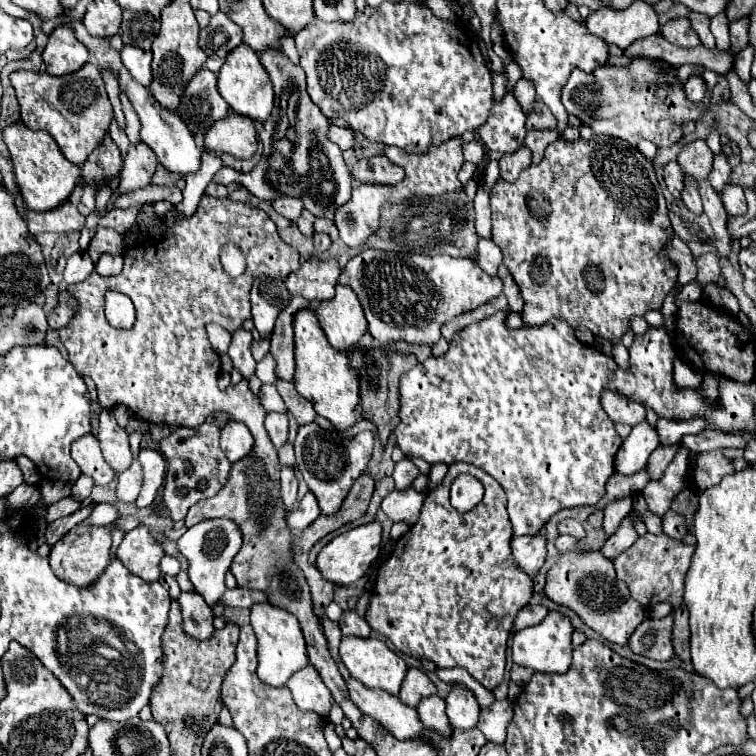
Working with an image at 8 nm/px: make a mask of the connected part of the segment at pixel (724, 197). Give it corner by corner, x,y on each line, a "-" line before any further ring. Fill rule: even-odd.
729,184
721,190
721,202
729,216
743,216
747,212
747,202
743,188
737,184

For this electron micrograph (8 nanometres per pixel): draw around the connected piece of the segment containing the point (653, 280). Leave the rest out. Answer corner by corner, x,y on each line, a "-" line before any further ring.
595,136
591,140
575,140
567,142
563,138
557,138
551,146
547,146
543,160
537,166
529,166
527,170
521,172
517,182
505,182
499,178
491,190
491,210
493,210
493,242
501,248
503,252
503,264
509,268
513,280
517,282
521,296
525,300
523,306
523,322
525,326
539,326
551,318
561,318
567,320
573,328
585,326
589,328
595,336
601,338
615,338
619,340
625,330
629,330
629,320
631,316
643,316
647,310
659,310
665,296
673,290
677,282
677,264
665,254
667,244
675,236
669,216
667,216
667,206
665,198
661,192
661,186
655,176
653,162
647,160
635,146
627,146
627,142
619,138
603,138

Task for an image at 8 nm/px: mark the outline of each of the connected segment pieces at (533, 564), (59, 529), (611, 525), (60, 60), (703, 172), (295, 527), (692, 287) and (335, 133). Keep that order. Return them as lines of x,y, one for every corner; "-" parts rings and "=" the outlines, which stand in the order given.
543,534
513,536
513,540
511,540
513,558
529,576
535,576
545,562
545,556
547,556
547,548
545,548
547,542
545,540
547,538
=
93,504
83,506
81,510
77,510
77,512
71,514
71,516
65,516
65,518
59,518
59,520
51,522
51,524
47,526
47,532
45,532
47,544
53,546
53,544
55,544
55,542
65,534
65,532
69,532
73,526
77,526
79,522
83,522
91,512
93,512
=
625,498
625,500
613,500
613,502
609,502
609,504
605,506
607,536
611,536
611,534
619,528
621,520
623,520
631,510
633,510
633,502
631,502
629,498
=
67,24
57,26
51,32
49,42
43,50
43,62
47,74
63,76
77,72
81,66
87,64
87,60
89,60
89,52
75,38
73,30
67,28
=
695,140
681,148
677,162
683,166
685,174
695,176
695,180
705,180
711,172
713,152
705,144
705,140
=
307,492
305,498
299,502
299,508
289,512
289,516
287,516
289,528
293,532
305,530
311,522
315,522
315,518
319,518
319,514
321,514
321,510
319,510
319,504
317,504
315,496
311,492
=
693,280
693,282
685,284
685,288
679,290
679,294
677,294
677,304
685,302
685,300
693,300
693,302
695,302
695,300
701,300
701,298
703,298
703,294
701,294
699,282
=
329,124
327,138
329,138
331,142
335,142
341,150
349,150
349,148
353,148
353,144
355,144
353,132
351,132
349,128
337,128
335,124

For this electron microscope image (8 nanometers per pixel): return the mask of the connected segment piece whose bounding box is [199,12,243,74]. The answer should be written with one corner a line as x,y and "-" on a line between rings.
223,12
211,16
207,28
199,30
199,46
207,50
207,64
205,68
211,72
219,72
225,56
243,42
243,32
235,22
231,22

